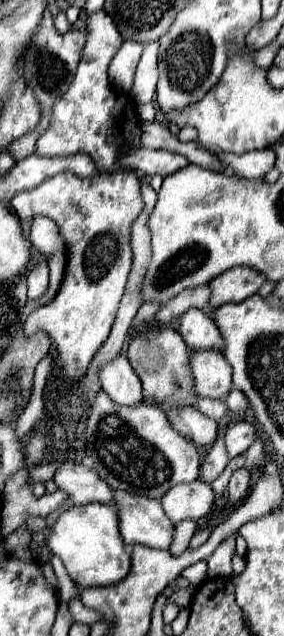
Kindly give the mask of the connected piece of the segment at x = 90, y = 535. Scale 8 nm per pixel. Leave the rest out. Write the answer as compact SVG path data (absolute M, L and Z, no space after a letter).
M88 503L88 505L74 505L66 513L62 513L46 539L46 545L52 553L56 553L70 575L70 579L84 587L106 587L120 583L124 575L130 573L130 549L122 541L118 529L118 511L108 505Z

